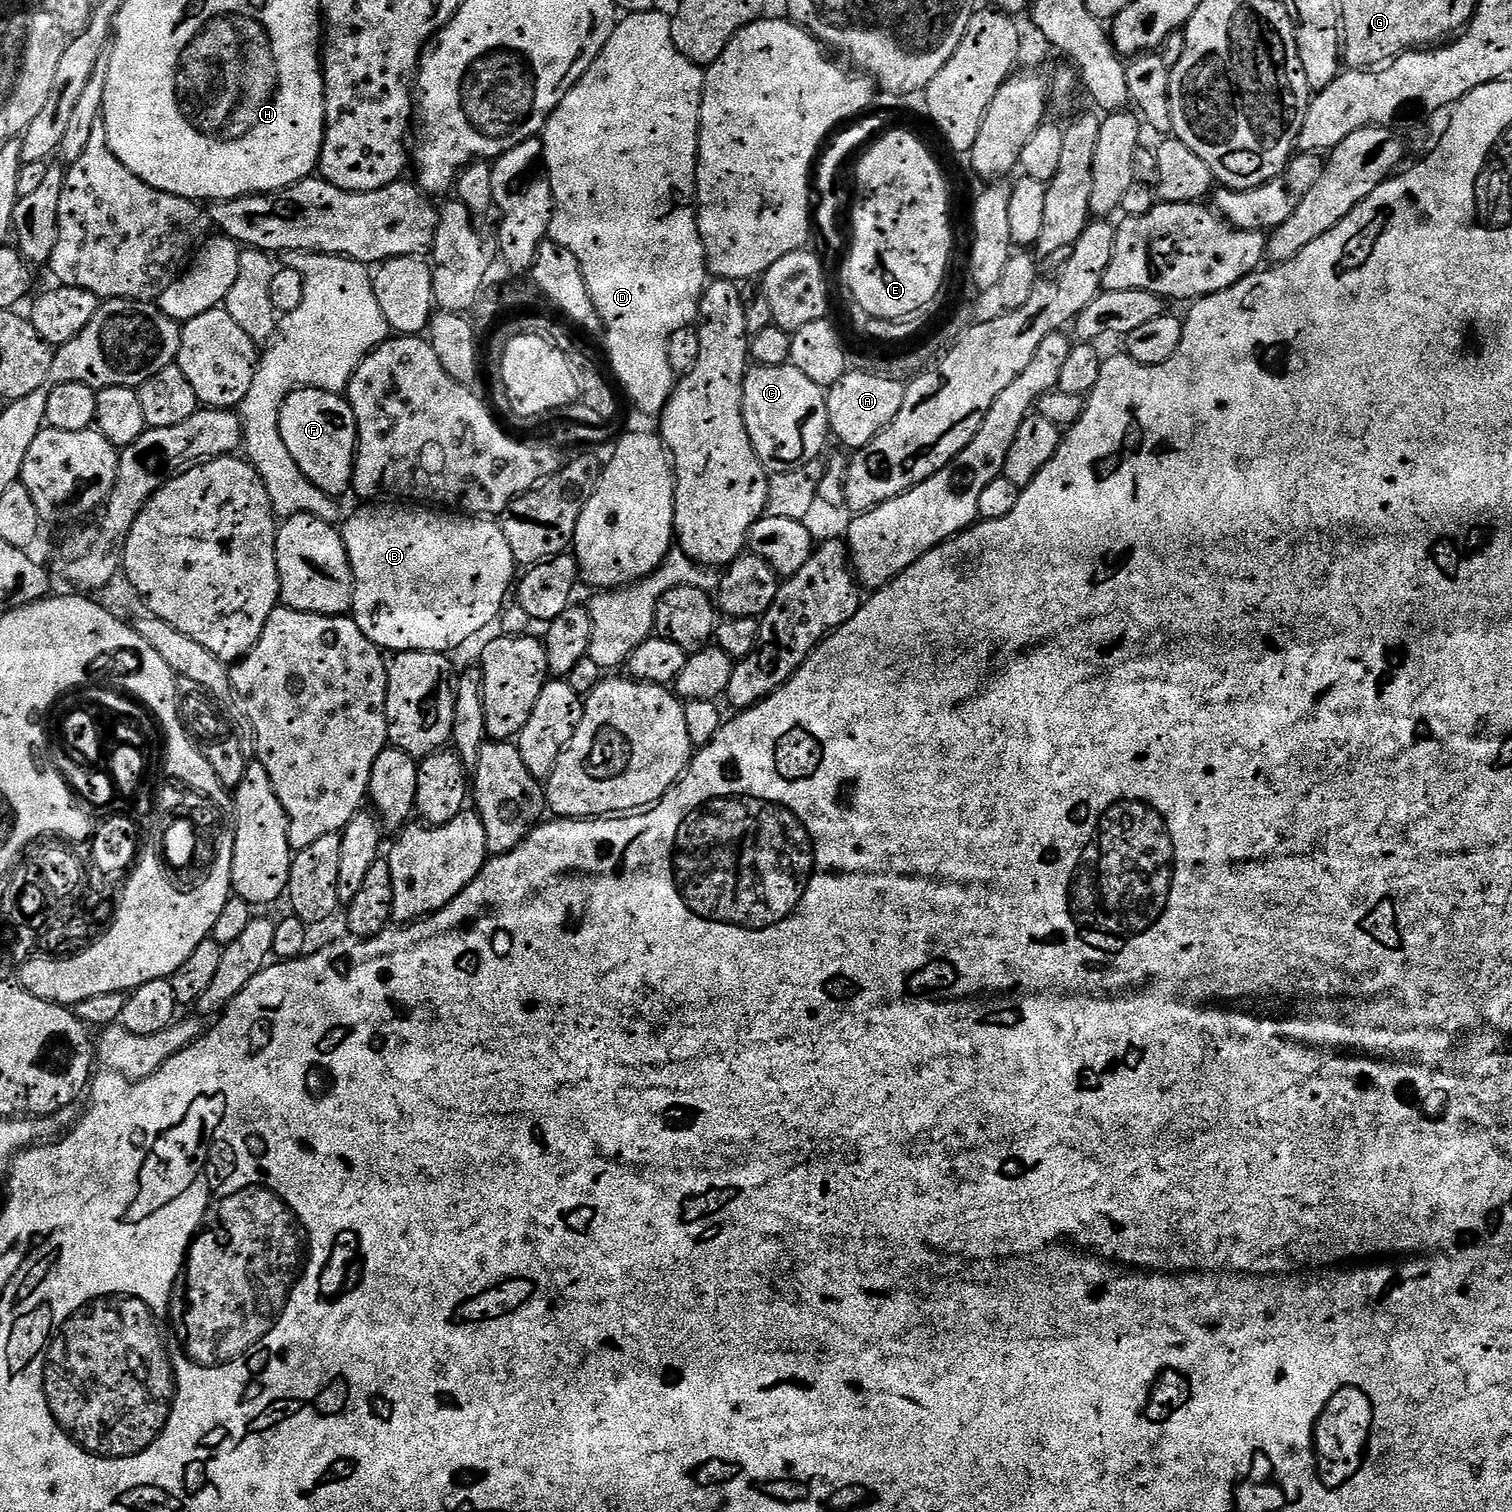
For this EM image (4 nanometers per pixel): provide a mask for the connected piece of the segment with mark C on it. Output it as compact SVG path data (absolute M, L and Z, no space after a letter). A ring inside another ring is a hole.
M791 362L782 366L752 366L744 375L742 390L742 414L746 422L746 434L750 434L750 442L758 454L758 458L769 473L789 472L801 468L811 460L820 460L820 451L824 443L830 440L828 427L828 398L825 389L810 382L802 370L798 370Z

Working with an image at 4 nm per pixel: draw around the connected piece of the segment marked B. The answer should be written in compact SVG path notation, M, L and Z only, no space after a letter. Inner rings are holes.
M372 502L360 507L364 508L358 509L342 527L346 554L352 567L350 616L356 621L358 630L362 630L377 648L388 654L448 654L451 648L462 647L483 628L497 623L517 579L518 565L514 554L510 554L506 534L495 519L453 514L428 506L409 506L404 502Z

